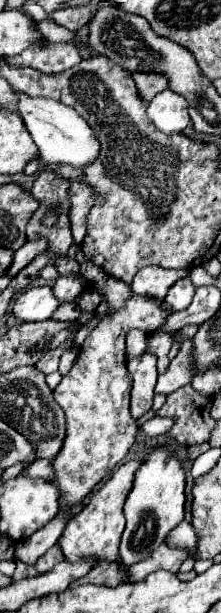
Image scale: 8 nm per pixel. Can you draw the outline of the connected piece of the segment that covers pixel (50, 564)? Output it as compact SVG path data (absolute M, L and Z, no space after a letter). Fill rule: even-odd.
M53 545L43 557L39 557L39 561L35 563L35 571L41 575L41 573L47 573L47 571L51 571L59 561L63 561L65 557L61 557L61 553L59 553L59 549L57 549L57 545Z

